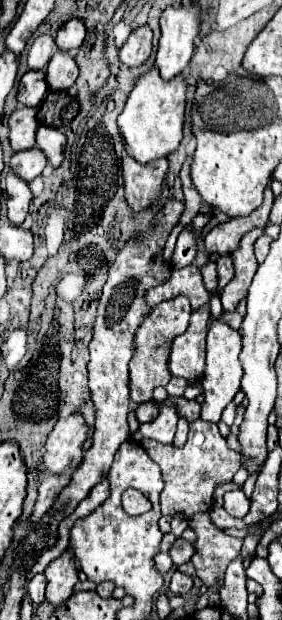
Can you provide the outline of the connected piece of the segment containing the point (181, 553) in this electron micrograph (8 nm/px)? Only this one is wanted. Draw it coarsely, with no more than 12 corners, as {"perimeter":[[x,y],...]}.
{"perimeter":[[176,538],[170,556],[174,566],[188,562],[194,554],[192,542]]}

